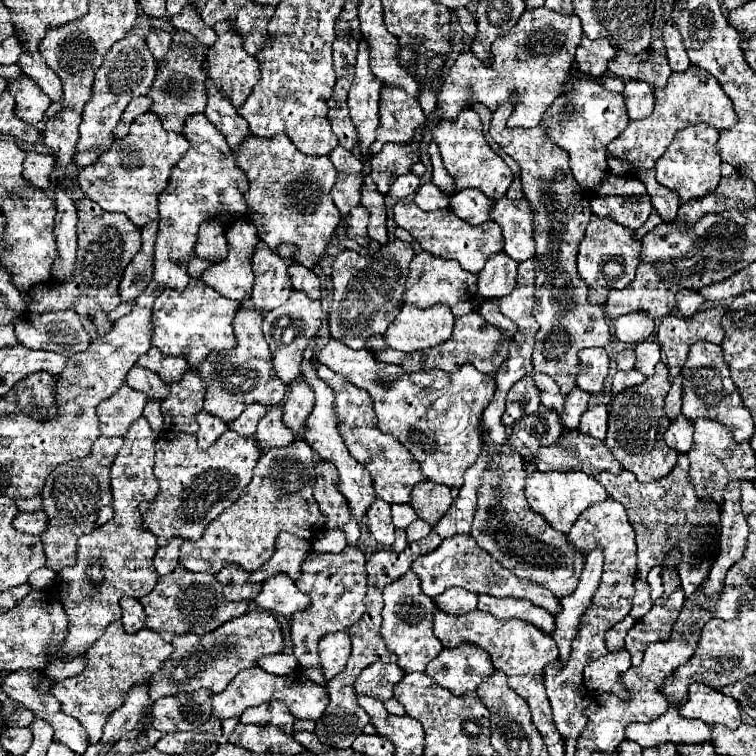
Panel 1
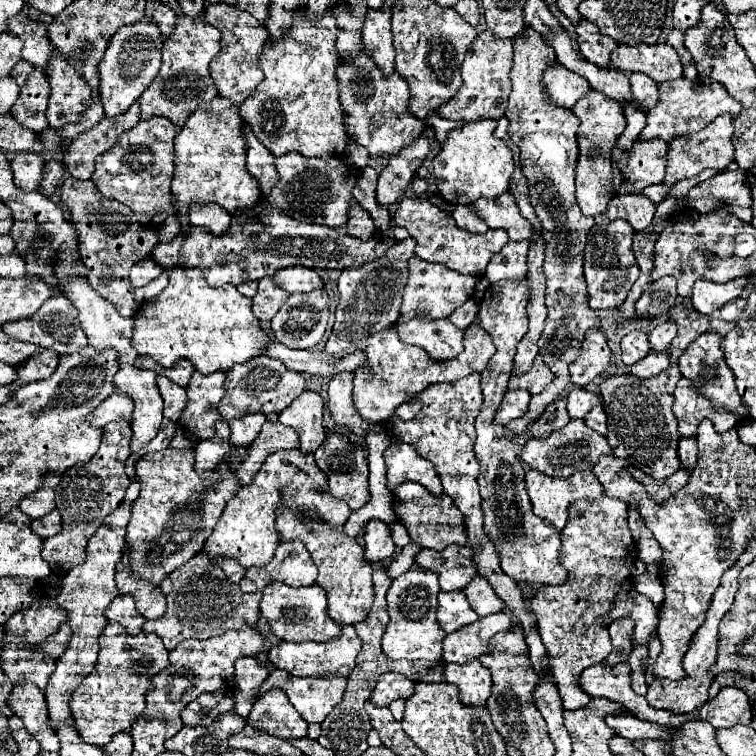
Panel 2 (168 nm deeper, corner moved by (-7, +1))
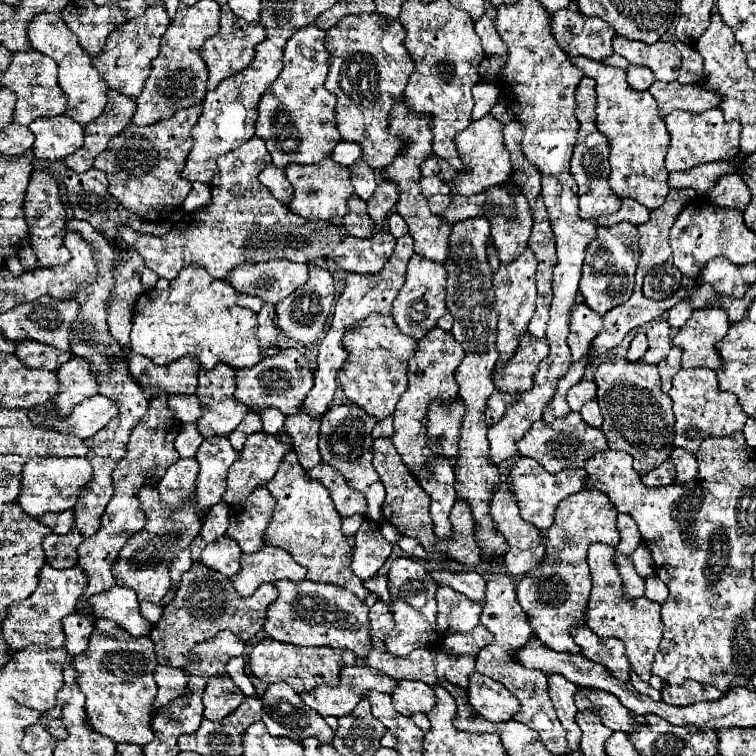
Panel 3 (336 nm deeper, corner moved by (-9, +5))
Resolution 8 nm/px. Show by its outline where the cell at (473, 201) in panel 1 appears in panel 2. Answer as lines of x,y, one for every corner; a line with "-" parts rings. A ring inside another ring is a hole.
457,204
451,214
453,214
457,226
461,226
463,230
469,230
469,232
487,232
487,228
489,228
481,218
477,218
475,210
471,210
469,204

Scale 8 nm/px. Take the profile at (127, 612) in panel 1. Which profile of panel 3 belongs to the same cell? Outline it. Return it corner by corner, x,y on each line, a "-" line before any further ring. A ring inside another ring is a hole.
113,586
107,592
89,598
93,618
107,618
131,636
147,636
151,624
141,616
135,592
125,586

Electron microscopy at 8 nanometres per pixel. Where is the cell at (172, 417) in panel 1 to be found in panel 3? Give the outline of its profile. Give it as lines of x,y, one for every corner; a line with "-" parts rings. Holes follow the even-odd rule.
219,364
213,370
201,370
199,372
199,386
197,386
195,394
197,394
197,398
203,404
203,416
197,422
197,428
199,428
203,438
211,438
215,434
227,436
233,428
237,428
237,424
249,412
249,408
245,404
237,402
237,398
233,396
235,394
235,386
237,386
235,378
237,378
237,372
231,366
225,366
225,364

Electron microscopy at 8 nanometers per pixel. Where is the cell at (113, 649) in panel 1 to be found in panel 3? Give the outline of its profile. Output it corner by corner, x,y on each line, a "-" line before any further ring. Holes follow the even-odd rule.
97,620
89,648
73,658
73,668
79,672
77,682
81,692
87,696
87,724
91,730
111,738
115,744
131,742
145,746
153,740
153,732
149,730
149,718
157,694
157,684
153,680
157,658
153,646
155,644
149,636
133,638
115,622

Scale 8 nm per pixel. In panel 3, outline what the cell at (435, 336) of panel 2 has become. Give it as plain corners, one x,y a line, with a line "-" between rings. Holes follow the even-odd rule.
433,328
425,338
421,338
415,346
415,352
409,356
407,370
409,370
409,386
401,400
397,402
397,410
393,414
395,418
395,432
393,432
393,446
399,452
403,464
411,470
413,476
421,474
437,454
429,450
429,438
425,434
427,426
427,410
429,404
435,400
451,402
457,398
457,382
455,382
455,370
463,360
463,348
455,342
451,332

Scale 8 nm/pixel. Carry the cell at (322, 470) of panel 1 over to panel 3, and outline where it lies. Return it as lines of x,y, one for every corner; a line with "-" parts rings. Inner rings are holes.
335,404
327,410
327,414
321,418
321,430
319,430
319,452
325,464
331,464
335,470
339,470
349,486
359,490
367,498
367,516
375,522
381,522
381,504
385,500
385,488
379,480
379,474
375,472
371,460
373,460
373,438
371,430
377,420
373,416
365,414
361,406
355,404

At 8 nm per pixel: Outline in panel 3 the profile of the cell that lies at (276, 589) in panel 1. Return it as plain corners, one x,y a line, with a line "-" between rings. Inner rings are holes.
279,580
279,598
267,610
265,632
269,638
279,642
289,642
297,646
329,646
337,650
351,650
357,660
369,656
369,606
359,600
353,592
321,582
291,582

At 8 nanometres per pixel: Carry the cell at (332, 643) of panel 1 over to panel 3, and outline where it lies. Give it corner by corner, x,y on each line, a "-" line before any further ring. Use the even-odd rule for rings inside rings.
265,638
259,644
255,644
251,654
249,654
249,666
251,666
253,676
257,676
259,680
263,680
267,684
283,680
283,682
291,684
297,694
313,690
321,684
337,686
341,664
349,664
349,662
351,664
355,662
355,656
349,654
349,652
333,650
333,648
327,648
327,646
317,646
317,648
293,646
293,644
277,642
277,640
271,640
271,638

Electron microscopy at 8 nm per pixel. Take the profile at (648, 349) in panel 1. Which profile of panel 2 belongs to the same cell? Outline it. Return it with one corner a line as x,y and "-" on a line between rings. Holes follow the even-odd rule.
661,322
651,334
649,334
649,342
651,342
651,350
667,350
671,340
677,334
677,326
671,322

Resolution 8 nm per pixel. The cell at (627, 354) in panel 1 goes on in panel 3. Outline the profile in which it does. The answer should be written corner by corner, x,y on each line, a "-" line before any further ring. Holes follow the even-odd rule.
637,334
629,346
629,352
627,352
627,360
635,362
635,360
641,360
643,354
647,352
647,336
645,334

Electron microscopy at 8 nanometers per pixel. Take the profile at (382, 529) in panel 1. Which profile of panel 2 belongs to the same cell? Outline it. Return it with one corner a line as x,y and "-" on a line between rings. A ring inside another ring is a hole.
371,520
365,528
365,558
369,562
379,562
395,552
395,542
391,538
391,528
387,522

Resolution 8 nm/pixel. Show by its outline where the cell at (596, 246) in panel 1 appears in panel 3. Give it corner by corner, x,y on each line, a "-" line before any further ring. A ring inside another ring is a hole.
621,222
613,228
599,228
597,238
589,246
583,262
583,276
579,284
579,292
585,298
585,304
597,312
607,314
613,306
627,302
631,298
635,286
635,268
639,260
639,232
633,224

